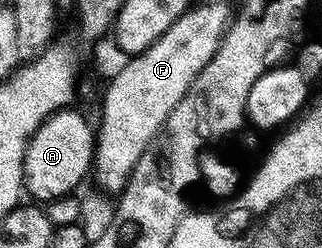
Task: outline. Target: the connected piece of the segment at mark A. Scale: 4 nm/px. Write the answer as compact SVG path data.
M65 108L63 110L58 110L56 113L51 114L48 118L44 120L44 123L32 134L32 139L28 142L27 148L24 150L24 189L26 191L27 197L32 197L29 199L35 200L40 204L47 204L54 201L56 198L64 198L73 193L76 185L83 180L84 177L89 177L90 171L94 166L94 155L96 153L96 136L94 133L94 126L87 122L82 115L76 111L76 108Z

